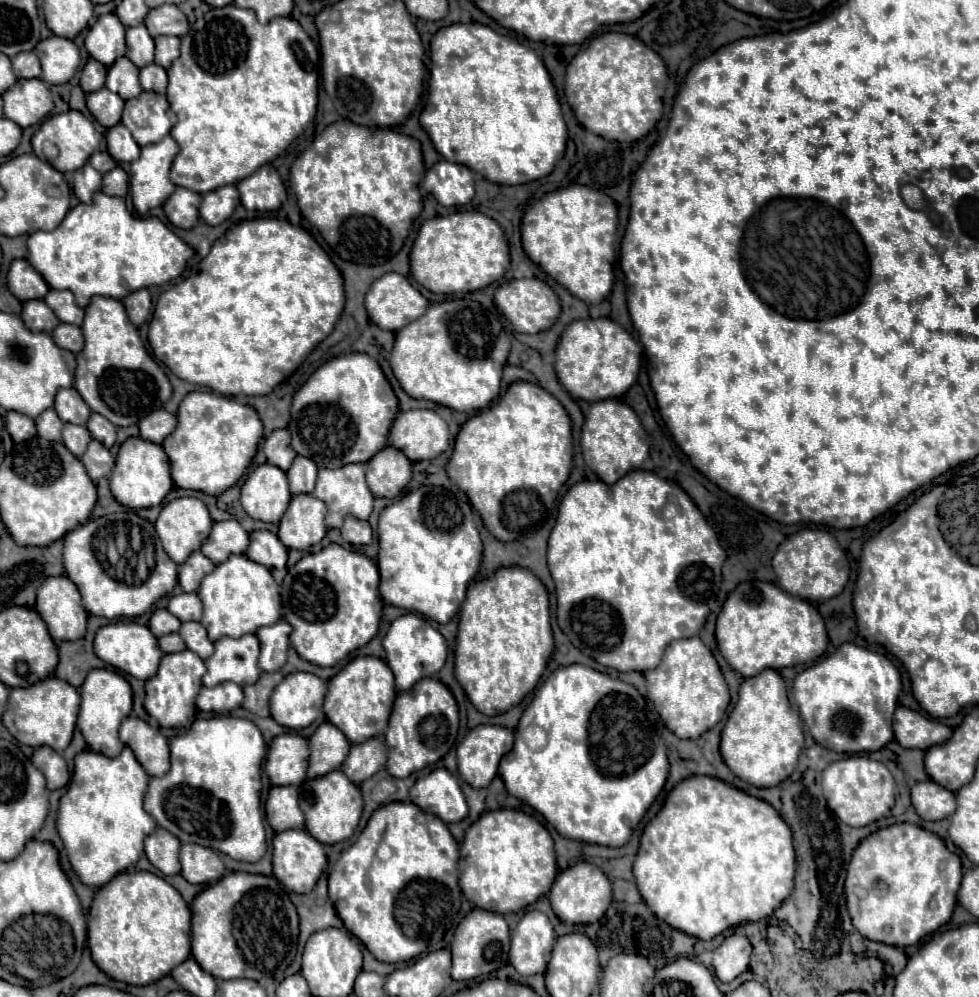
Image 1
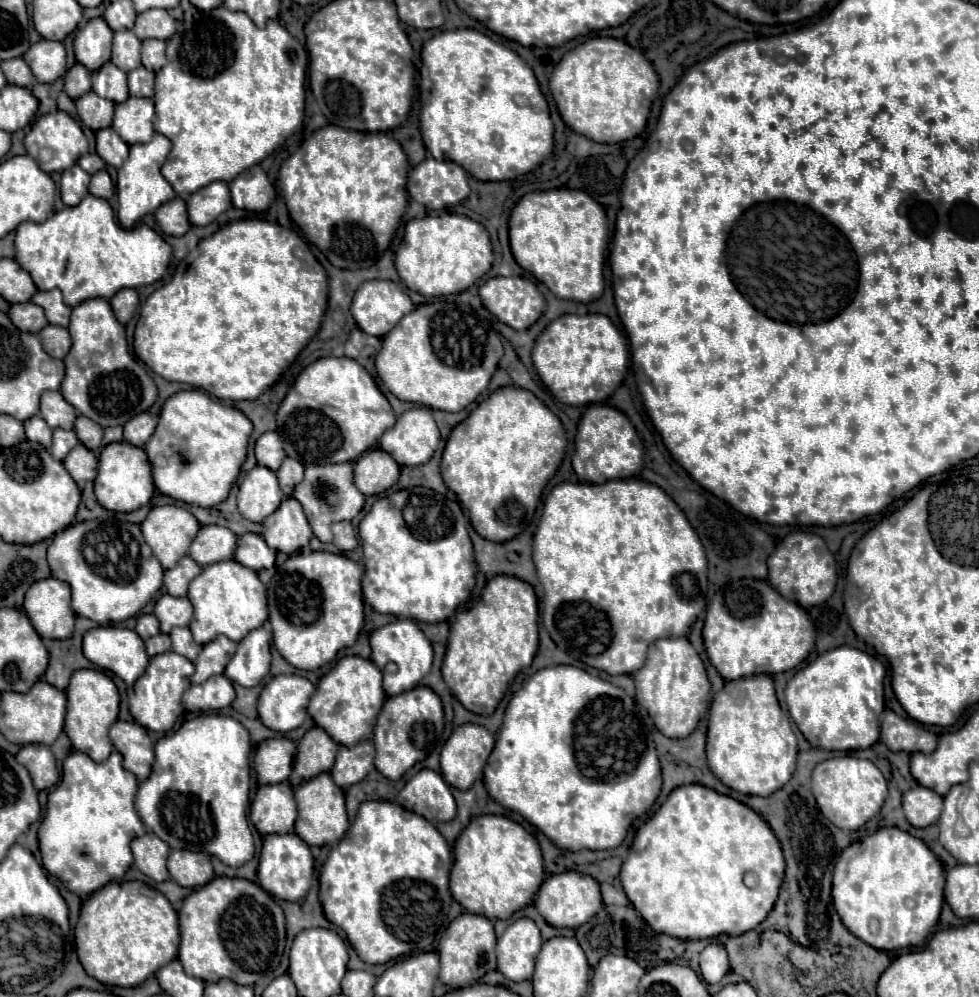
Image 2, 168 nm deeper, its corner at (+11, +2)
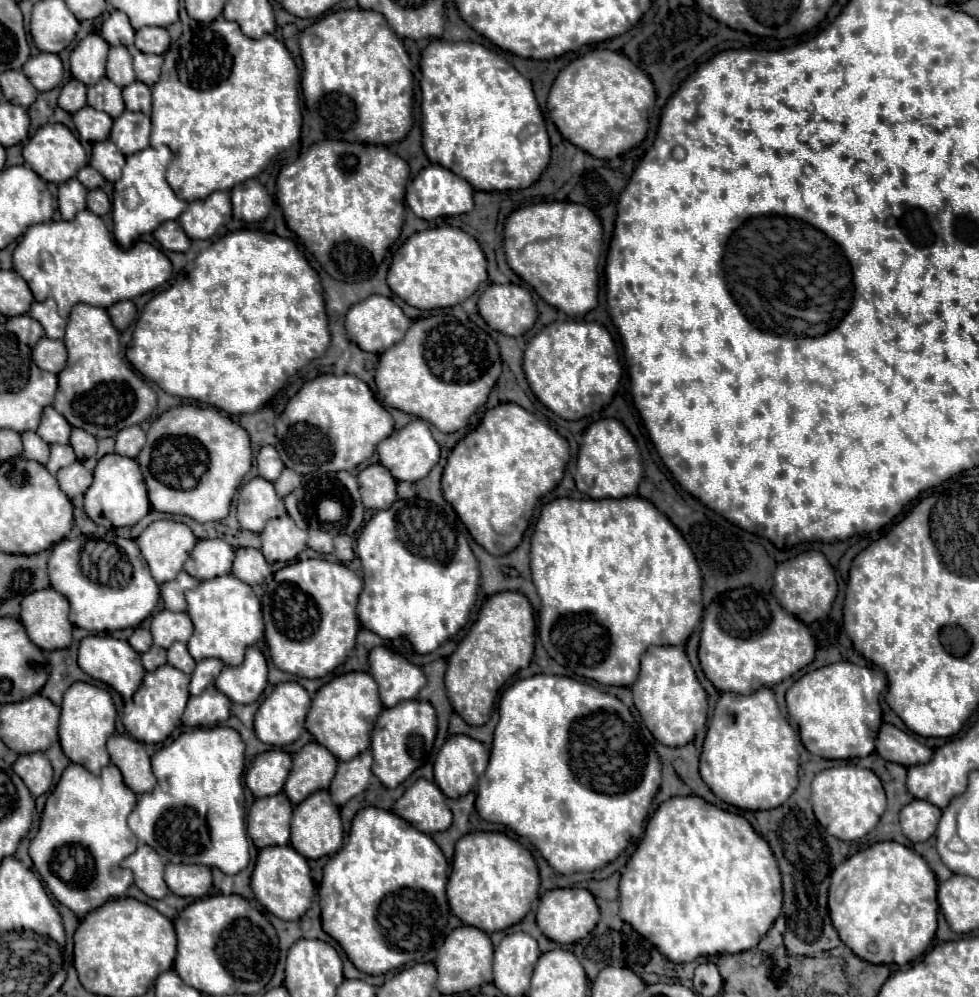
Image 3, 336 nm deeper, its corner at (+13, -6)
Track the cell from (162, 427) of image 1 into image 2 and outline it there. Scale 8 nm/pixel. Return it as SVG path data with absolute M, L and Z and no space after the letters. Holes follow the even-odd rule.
M148 412L136 414L132 420L128 420L128 424L124 424L124 442L142 448L152 436L154 428L156 428L156 420Z

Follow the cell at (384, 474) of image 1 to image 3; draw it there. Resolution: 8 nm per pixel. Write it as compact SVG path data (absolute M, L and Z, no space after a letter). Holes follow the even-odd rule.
M372 464L358 474L362 504L366 508L390 508L396 500L396 480L382 464Z

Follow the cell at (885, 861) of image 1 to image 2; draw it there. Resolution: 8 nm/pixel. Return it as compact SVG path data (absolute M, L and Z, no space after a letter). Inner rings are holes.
M880 828L866 840L848 846L834 868L832 900L844 926L862 942L876 950L892 952L908 946L922 946L940 918L944 900L944 870L932 850L900 828Z

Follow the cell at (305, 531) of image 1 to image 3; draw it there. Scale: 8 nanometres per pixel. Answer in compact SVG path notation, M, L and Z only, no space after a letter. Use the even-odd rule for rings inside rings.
M288 514L270 520L260 532L260 538L262 554L270 564L294 560L302 550L306 550L306 532L302 532Z

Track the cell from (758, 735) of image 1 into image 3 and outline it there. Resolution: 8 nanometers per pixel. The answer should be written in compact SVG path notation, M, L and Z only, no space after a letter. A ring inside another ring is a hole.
M760 688L748 696L734 692L720 696L700 754L700 776L720 800L742 810L770 810L782 806L798 786L798 760L796 732L780 714L772 688Z

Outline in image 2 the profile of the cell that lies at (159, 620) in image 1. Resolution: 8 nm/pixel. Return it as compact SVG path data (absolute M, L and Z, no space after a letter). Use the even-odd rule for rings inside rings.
M142 614L138 618L138 624L136 624L136 634L142 638L142 640L148 640L152 636L156 636L160 632L160 624L156 620L156 616L152 614Z

